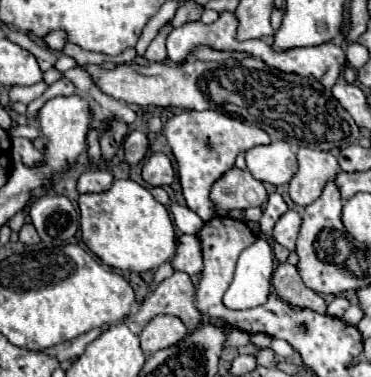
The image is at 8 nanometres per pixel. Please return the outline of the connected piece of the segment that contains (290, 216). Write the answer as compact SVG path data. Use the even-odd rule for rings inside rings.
M287 210L273 228L273 238L287 250L295 250L295 240L301 228L301 216L295 210Z

